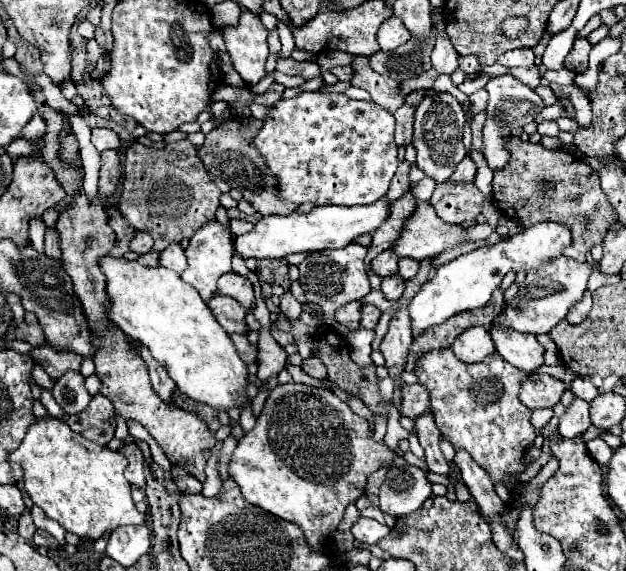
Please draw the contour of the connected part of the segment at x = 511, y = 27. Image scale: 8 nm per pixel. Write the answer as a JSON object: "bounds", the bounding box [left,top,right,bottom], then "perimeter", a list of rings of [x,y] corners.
{"bounds":[502,18,526,36],"perimeter":[[[508,18],[506,24],[502,24],[502,32],[506,32],[508,36],[516,36],[520,32],[524,32],[526,22],[522,22],[520,18]]]}

